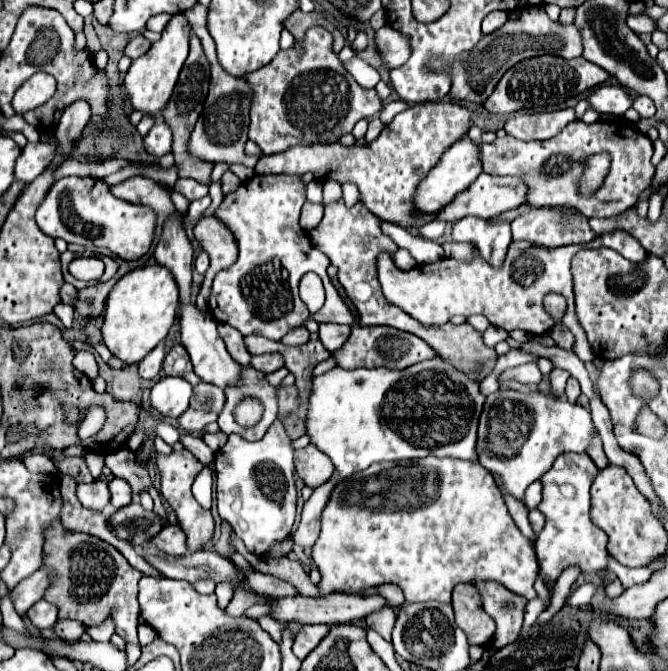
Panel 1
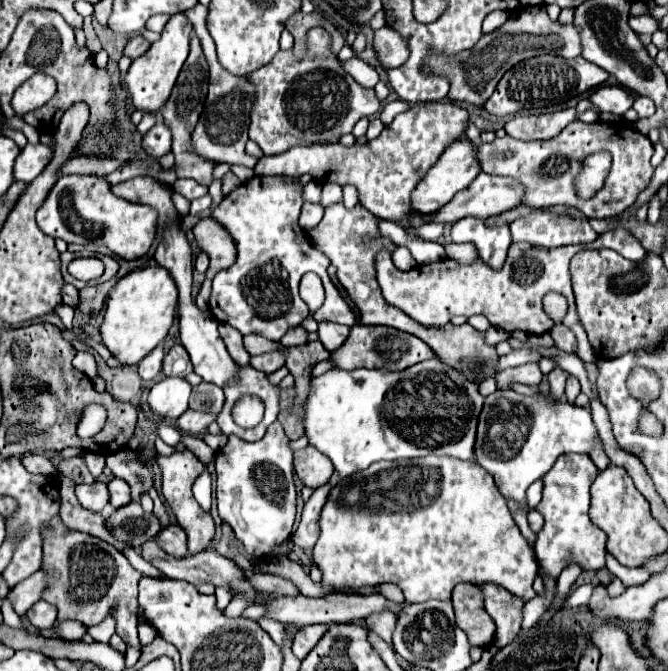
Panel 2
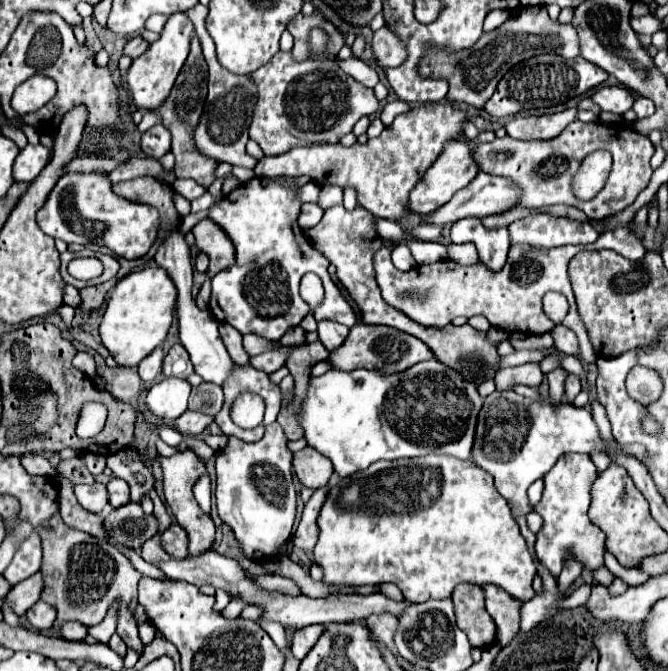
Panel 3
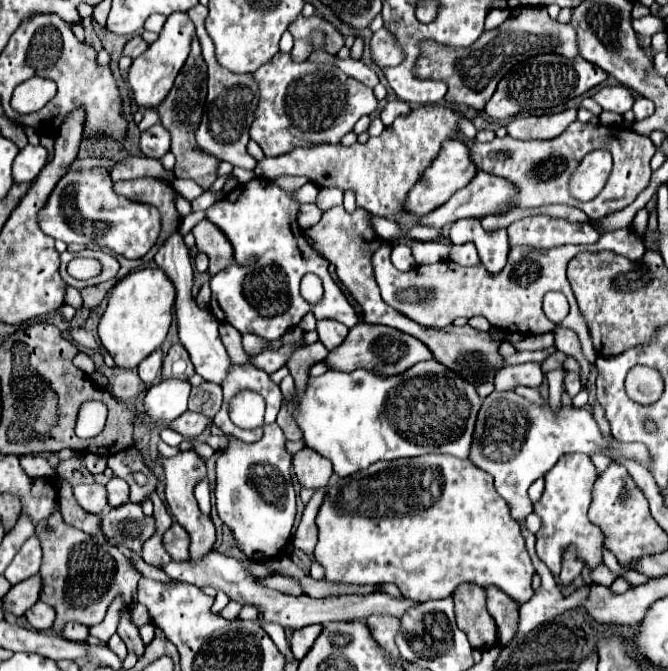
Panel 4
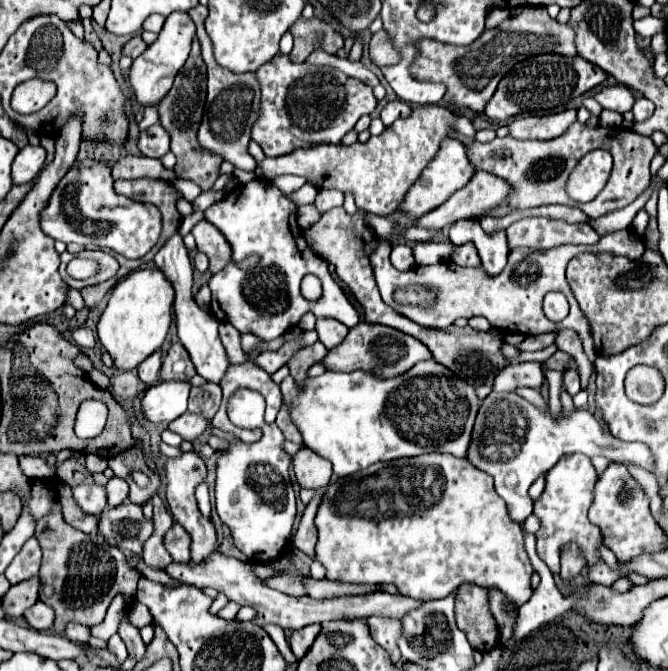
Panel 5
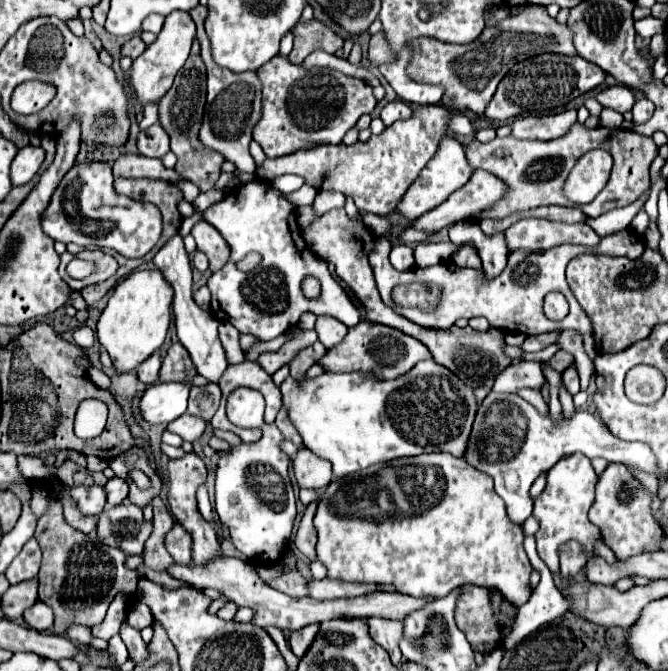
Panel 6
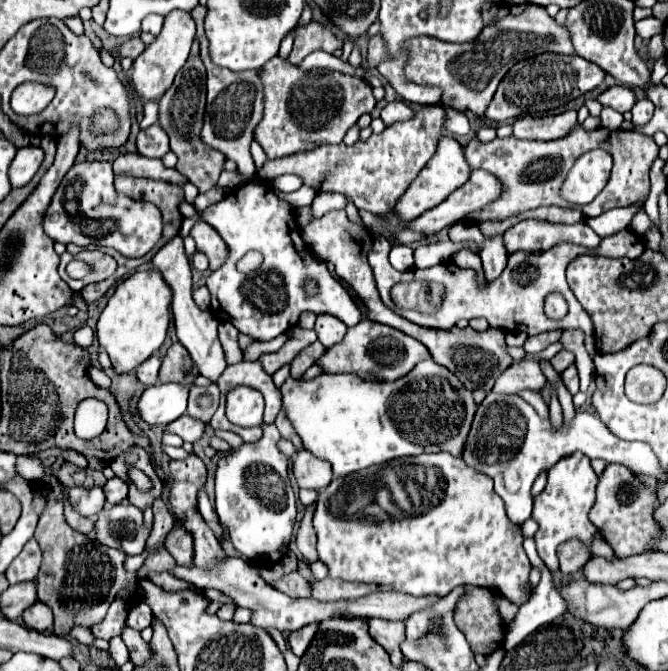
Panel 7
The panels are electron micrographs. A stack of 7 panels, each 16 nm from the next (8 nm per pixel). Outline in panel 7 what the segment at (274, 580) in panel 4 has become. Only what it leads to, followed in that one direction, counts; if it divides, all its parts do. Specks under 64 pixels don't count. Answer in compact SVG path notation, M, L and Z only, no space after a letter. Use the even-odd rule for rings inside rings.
M292 572L284 578L280 578L278 582L272 582L272 586L276 590L288 594L290 598L310 598L310 584L298 572Z

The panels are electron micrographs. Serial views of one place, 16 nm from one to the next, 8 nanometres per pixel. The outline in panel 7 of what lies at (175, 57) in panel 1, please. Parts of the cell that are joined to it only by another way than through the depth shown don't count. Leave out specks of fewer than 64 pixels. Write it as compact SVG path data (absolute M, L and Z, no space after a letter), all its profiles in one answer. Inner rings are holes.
M174 10L168 16L164 16L162 32L156 36L156 40L150 46L146 46L146 50L134 60L132 66L132 86L142 96L144 102L158 100L168 90L176 72L182 68L182 64L188 58L190 46L194 42L194 34L196 34L196 26L190 12Z

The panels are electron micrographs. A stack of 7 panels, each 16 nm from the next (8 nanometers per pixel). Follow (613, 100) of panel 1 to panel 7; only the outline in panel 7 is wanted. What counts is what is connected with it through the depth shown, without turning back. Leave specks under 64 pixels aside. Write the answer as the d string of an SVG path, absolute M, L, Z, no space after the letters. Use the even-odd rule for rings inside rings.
M612 86L606 92L598 96L598 102L604 106L610 106L618 112L628 112L632 108L632 88L628 86Z

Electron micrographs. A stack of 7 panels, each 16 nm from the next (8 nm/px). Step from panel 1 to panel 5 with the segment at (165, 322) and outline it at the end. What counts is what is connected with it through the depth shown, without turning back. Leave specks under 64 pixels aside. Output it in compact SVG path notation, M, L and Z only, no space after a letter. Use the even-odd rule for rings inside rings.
M158 268L136 270L114 286L108 306L98 322L98 340L112 356L114 368L134 370L144 358L162 346L172 322L172 300L174 288Z

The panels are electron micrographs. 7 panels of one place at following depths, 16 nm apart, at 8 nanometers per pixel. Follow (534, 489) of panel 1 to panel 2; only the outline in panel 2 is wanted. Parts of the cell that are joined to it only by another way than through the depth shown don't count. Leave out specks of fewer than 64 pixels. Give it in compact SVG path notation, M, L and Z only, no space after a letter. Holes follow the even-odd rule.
M536 480L530 488L528 488L528 506L534 508L538 502L540 502L540 496L542 496L542 480Z

